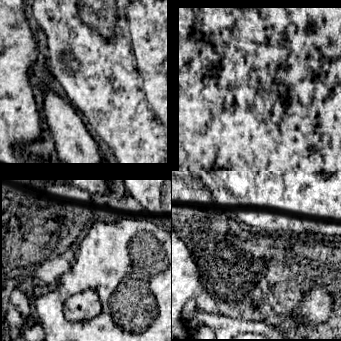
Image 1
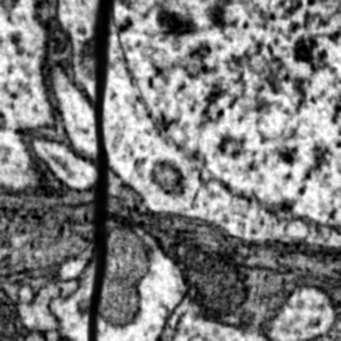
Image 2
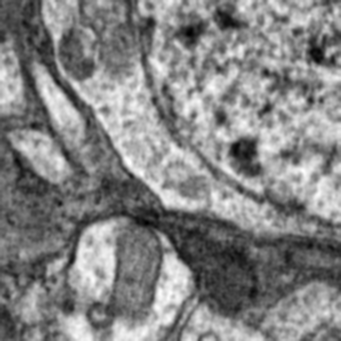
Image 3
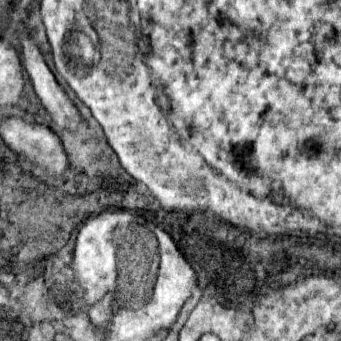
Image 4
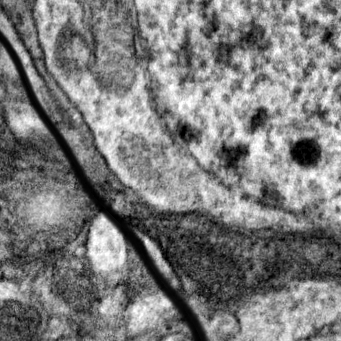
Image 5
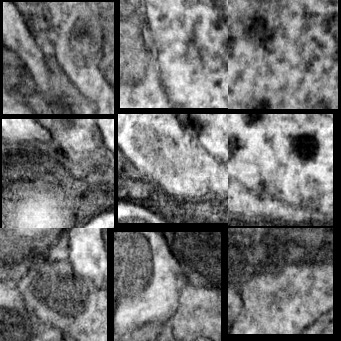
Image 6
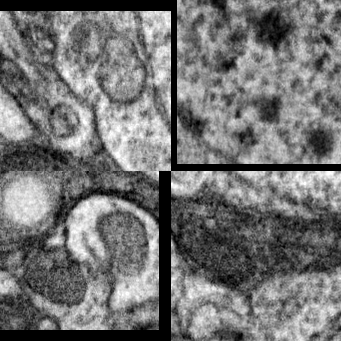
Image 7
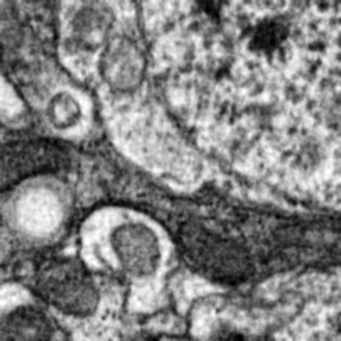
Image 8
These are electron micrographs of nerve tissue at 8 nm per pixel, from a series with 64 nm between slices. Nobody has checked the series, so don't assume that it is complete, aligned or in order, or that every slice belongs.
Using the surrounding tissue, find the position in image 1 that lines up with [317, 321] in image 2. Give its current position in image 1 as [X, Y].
[327, 307]

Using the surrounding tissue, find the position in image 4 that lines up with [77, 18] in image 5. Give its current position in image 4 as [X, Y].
[82, 15]

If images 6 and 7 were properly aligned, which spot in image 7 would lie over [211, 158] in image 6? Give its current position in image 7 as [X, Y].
[213, 156]

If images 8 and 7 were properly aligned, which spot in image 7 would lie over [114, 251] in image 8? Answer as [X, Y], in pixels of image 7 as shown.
[102, 240]

